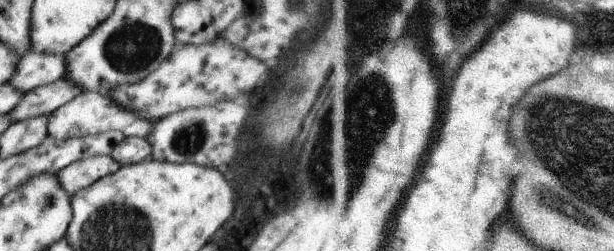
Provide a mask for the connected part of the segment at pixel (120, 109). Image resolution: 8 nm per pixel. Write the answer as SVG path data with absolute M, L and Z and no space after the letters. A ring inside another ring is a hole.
M94 91L81 92L47 117L47 136L57 141L69 138L79 139L79 137L108 131L121 131L124 137L145 138L149 135L149 131L153 131L153 127L155 127L155 120L143 119L137 111L129 111L124 105L117 105L111 95Z

